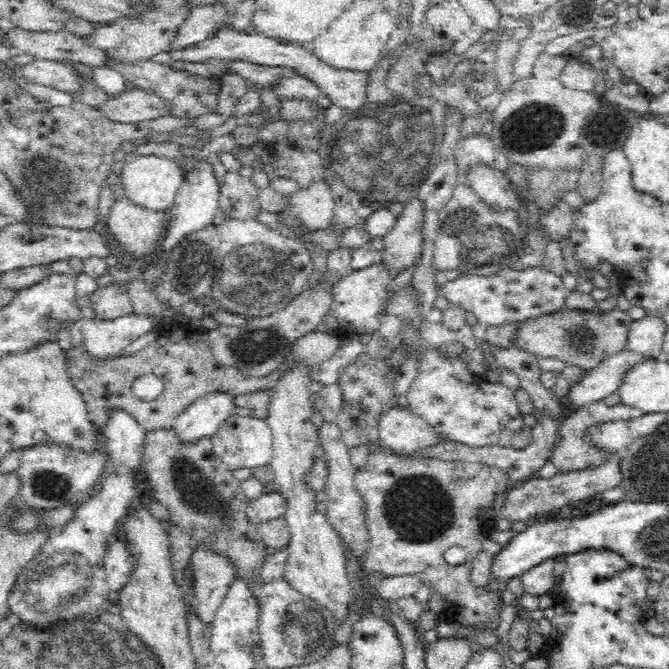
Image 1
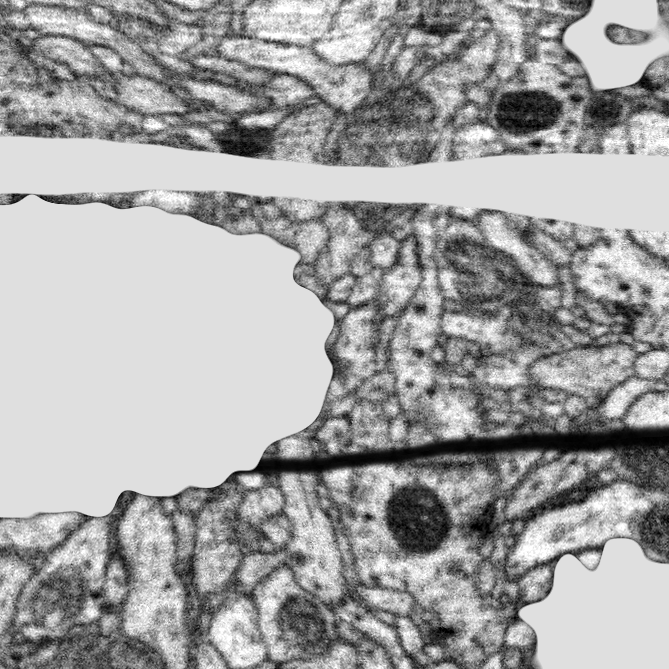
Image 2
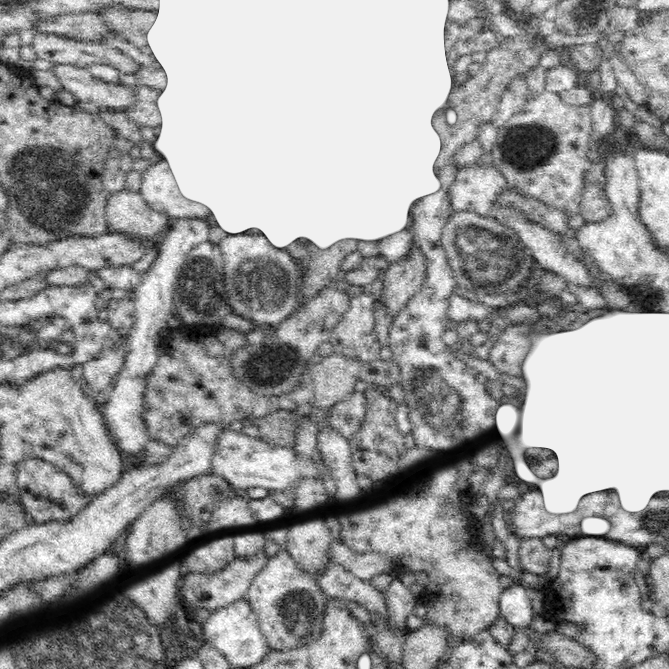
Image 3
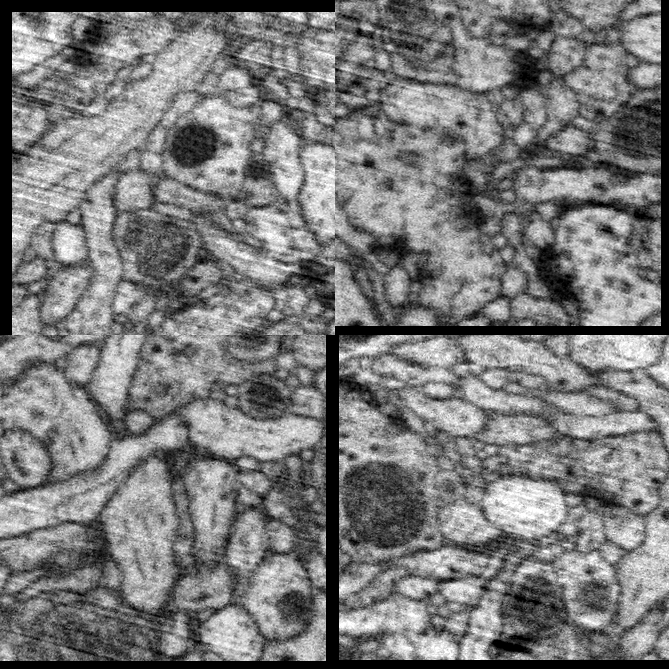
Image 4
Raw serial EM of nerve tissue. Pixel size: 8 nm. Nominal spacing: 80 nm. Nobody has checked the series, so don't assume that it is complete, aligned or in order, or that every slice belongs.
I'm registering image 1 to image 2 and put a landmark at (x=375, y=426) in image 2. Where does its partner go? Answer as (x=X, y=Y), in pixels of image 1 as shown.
(x=374, y=383)

